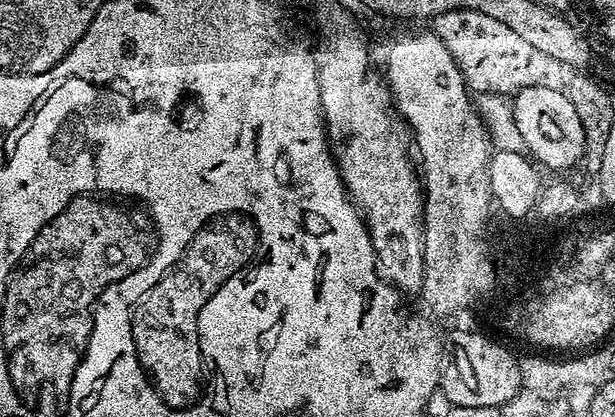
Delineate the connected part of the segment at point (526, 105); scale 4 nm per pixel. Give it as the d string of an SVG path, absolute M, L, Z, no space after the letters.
M526 86L515 92L512 97L512 105L518 132L526 141L529 154L545 170L547 170L546 168L568 169L579 157L585 156L582 120L578 119L578 114L574 111L574 106L564 91L547 87Z

